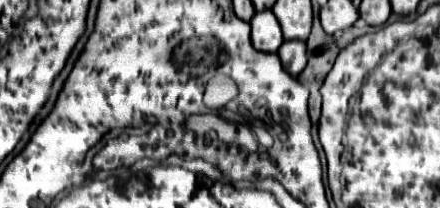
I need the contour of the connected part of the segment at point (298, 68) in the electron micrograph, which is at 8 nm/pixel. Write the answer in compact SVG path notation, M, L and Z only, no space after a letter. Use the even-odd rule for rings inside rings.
M285 41L283 47L279 47L277 55L281 57L281 63L283 63L285 71L291 73L293 77L297 77L305 69L305 65L307 65L307 49L305 49L305 43Z

